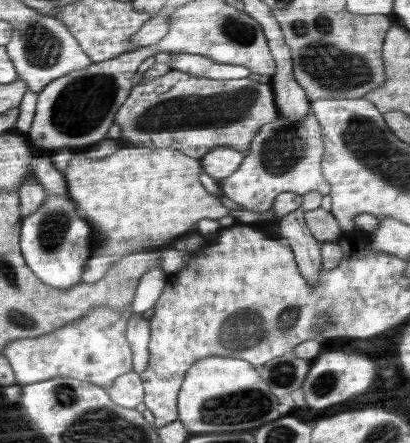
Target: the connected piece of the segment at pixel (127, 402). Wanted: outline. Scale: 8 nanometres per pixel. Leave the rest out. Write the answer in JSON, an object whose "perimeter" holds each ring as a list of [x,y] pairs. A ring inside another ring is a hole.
{"perimeter":[[[131,370],[115,378],[113,384],[108,389],[111,401],[117,405],[133,409],[143,403],[144,387],[140,374]]]}

